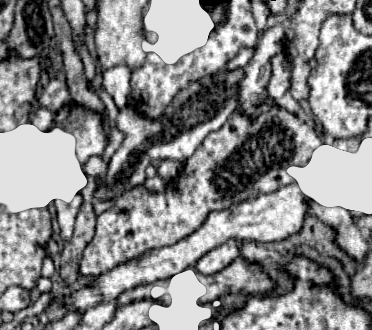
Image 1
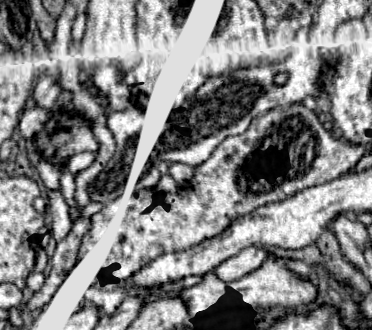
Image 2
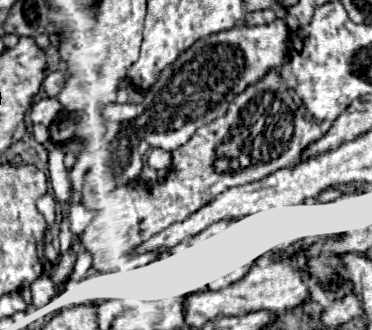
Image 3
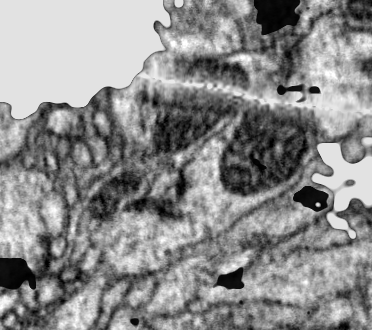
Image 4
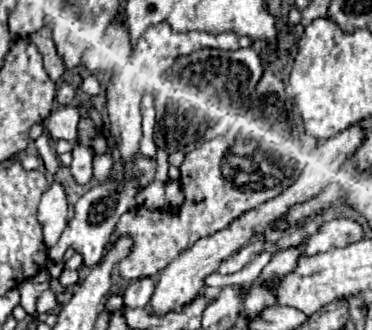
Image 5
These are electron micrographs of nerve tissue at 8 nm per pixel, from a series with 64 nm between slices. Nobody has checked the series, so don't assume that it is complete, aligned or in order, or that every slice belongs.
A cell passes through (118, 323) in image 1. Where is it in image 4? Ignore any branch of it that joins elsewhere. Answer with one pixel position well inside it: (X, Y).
(171, 294)

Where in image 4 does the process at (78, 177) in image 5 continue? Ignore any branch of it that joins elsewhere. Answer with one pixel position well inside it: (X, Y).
(81, 155)

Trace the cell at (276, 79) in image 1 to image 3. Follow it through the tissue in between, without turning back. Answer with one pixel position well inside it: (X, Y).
(200, 83)

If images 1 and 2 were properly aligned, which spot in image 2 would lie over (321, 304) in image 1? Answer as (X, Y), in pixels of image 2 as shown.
(343, 315)

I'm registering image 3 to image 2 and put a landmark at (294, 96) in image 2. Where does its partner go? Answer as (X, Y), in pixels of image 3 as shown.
(266, 74)

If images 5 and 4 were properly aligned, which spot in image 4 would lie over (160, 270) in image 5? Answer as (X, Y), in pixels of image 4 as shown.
(163, 268)

